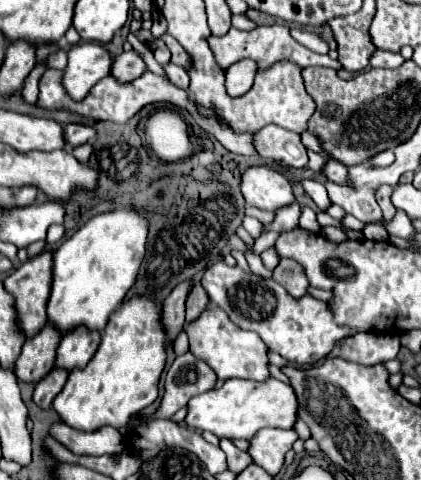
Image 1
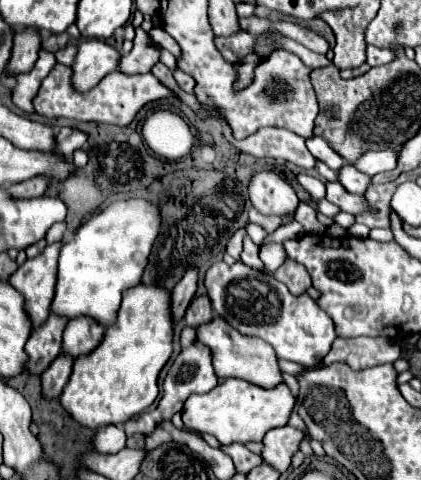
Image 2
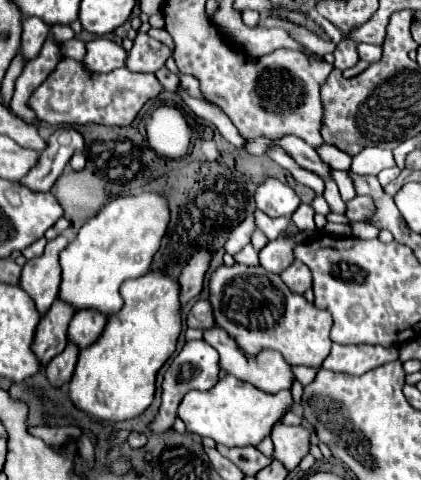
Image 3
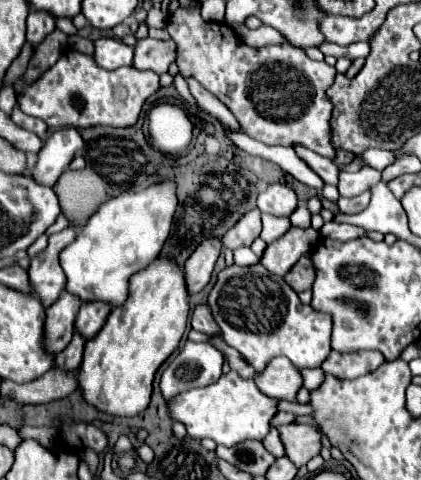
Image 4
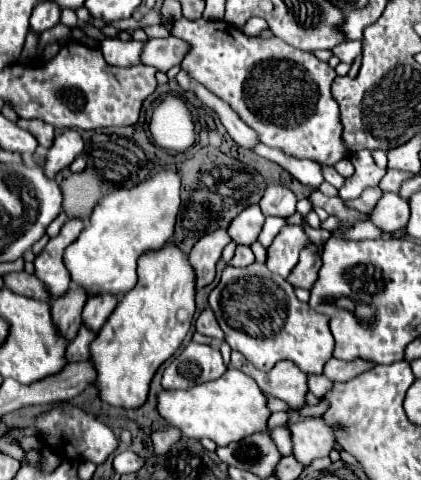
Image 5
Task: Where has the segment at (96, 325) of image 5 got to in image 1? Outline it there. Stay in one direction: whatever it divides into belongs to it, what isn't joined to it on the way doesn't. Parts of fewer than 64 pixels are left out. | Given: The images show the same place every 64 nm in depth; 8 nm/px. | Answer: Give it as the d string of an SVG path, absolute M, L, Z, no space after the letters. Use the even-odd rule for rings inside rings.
M76 328L62 336L60 346L56 350L54 368L72 372L74 368L84 368L94 356L100 344L100 332L88 332L86 328Z

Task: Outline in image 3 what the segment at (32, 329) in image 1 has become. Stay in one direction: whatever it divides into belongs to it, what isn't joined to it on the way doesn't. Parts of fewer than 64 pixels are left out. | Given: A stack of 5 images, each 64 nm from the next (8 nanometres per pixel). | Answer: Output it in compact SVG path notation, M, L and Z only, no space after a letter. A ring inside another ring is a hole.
M58 236L56 240L50 240L46 244L46 250L42 256L32 258L26 262L20 274L20 288L28 292L28 296L34 300L36 310L40 316L48 312L52 302L58 296L60 286L60 266L58 266L58 254L66 248L68 240L64 236Z

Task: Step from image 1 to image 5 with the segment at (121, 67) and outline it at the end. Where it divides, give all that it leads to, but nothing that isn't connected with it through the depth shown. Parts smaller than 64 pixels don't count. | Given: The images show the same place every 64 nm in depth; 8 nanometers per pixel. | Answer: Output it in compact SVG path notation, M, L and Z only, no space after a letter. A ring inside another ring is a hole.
M172 36L164 40L148 40L144 44L140 62L146 66L154 66L158 72L168 72L172 66L180 64L186 52L188 52L188 44Z

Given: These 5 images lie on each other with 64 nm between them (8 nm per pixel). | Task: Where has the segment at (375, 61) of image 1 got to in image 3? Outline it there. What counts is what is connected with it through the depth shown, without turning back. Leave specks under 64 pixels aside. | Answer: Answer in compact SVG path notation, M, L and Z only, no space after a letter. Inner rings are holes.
M358 44L358 52L360 52L360 58L366 60L368 64L374 64L374 60L382 58L382 48L374 44Z

